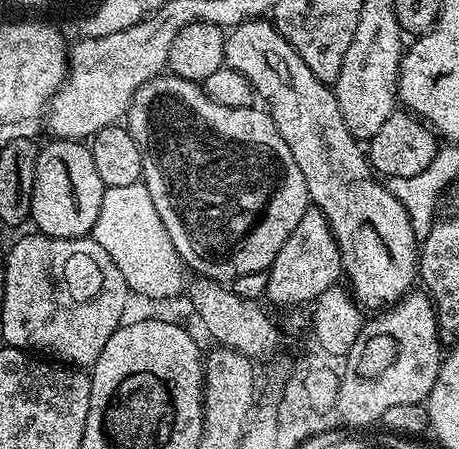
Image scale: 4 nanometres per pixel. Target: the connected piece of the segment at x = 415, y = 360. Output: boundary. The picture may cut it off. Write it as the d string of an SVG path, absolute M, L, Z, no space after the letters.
M410 291L394 305L368 317L339 374L337 406L343 410L347 425L378 423L386 408L424 403L436 383L442 359L436 310L426 293Z

